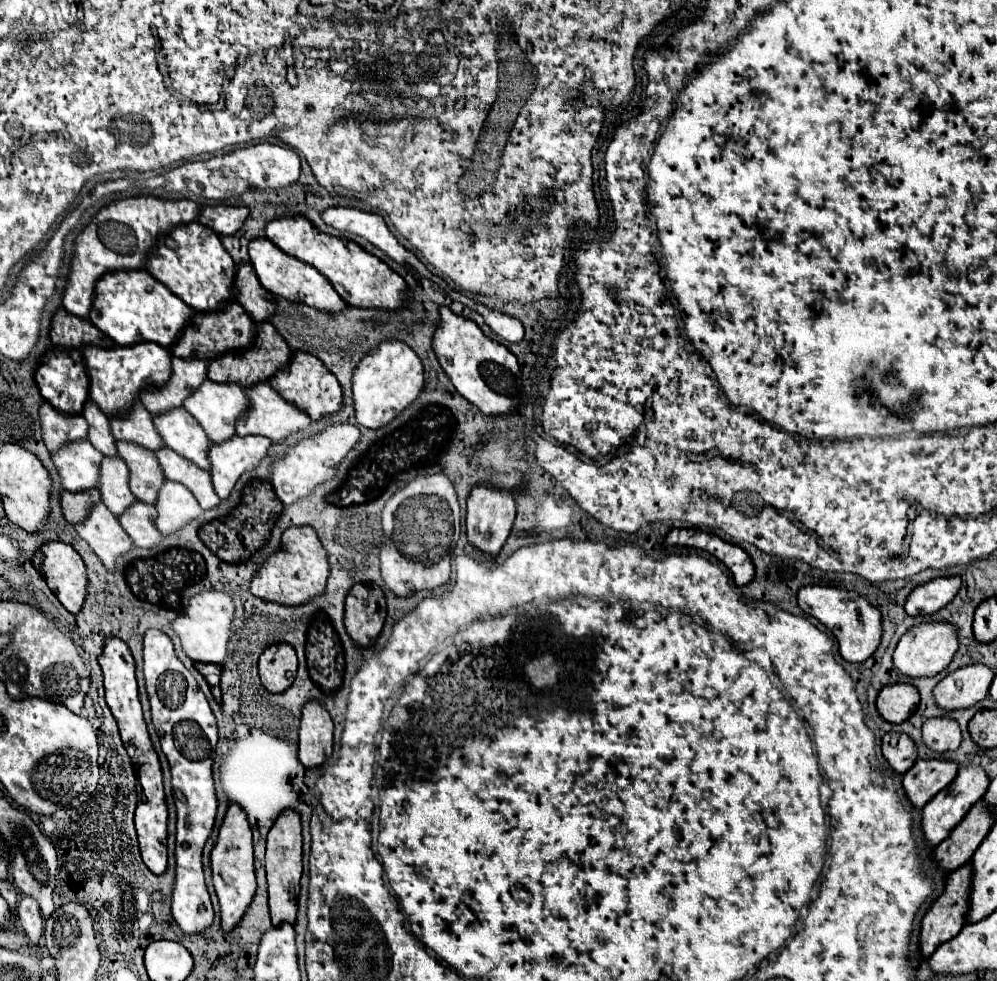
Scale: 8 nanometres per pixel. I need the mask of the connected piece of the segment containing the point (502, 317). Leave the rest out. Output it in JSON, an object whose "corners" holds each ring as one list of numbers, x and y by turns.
{"corners":[[452,292,452,298,458,300,458,302,462,302,462,304,466,304,466,306,472,308,472,310,476,310,478,314,482,314,482,318,486,320,486,324,488,324,500,338,504,338,504,340,508,340,508,342,520,342,520,340,524,338,524,328,522,328,522,324,520,324,516,318,506,316,506,314,496,312,496,310,490,310,490,308,486,308,486,306,482,306,482,304,476,304,474,300,470,300,470,298,466,298,464,294,458,294,458,292]]}

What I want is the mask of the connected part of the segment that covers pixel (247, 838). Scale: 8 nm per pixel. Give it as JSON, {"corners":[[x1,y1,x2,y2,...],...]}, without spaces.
{"corners":[[230,804,218,842,212,850,212,874,214,874,214,888,220,900,222,910,222,930,232,932,236,924,246,914,248,906,252,904,252,898,256,896,256,876,254,876,254,858,252,858,252,830,246,820,246,814,240,810,240,806]]}

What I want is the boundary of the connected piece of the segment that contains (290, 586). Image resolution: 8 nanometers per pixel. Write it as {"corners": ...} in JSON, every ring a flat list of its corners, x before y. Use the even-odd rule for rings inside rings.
{"corners":[[310,526,288,528,282,534,280,550,274,556,270,556,268,562,258,570,258,574,252,578,250,590,254,596,264,598,268,602,284,606,300,606,326,590,328,574,330,574,328,552,320,544,316,530]]}

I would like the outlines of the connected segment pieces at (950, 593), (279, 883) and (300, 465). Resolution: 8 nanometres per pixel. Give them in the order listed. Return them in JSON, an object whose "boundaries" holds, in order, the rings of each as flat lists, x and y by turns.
{"boundaries":[[[936,578,916,586,906,602,908,616,930,616,942,610,960,590,960,578]],[[286,810,278,816,274,826,268,832,266,846,266,874,268,874,268,894,270,894,270,914,272,924,280,926,284,922,296,922,296,902,300,892,302,876,302,834,300,834,300,816,298,812]],[[334,424,334,426,326,428,322,434,314,436,314,438,306,438,306,440,298,442,294,448,286,450,284,458,270,468,272,486,274,486,276,496,282,500,282,504,290,506,292,502,296,502,300,498,306,498,318,484,332,480,336,474,336,466,342,464,344,456,348,456,348,452,356,446,356,442,360,442,360,438,362,438,362,434,356,426]]]}

